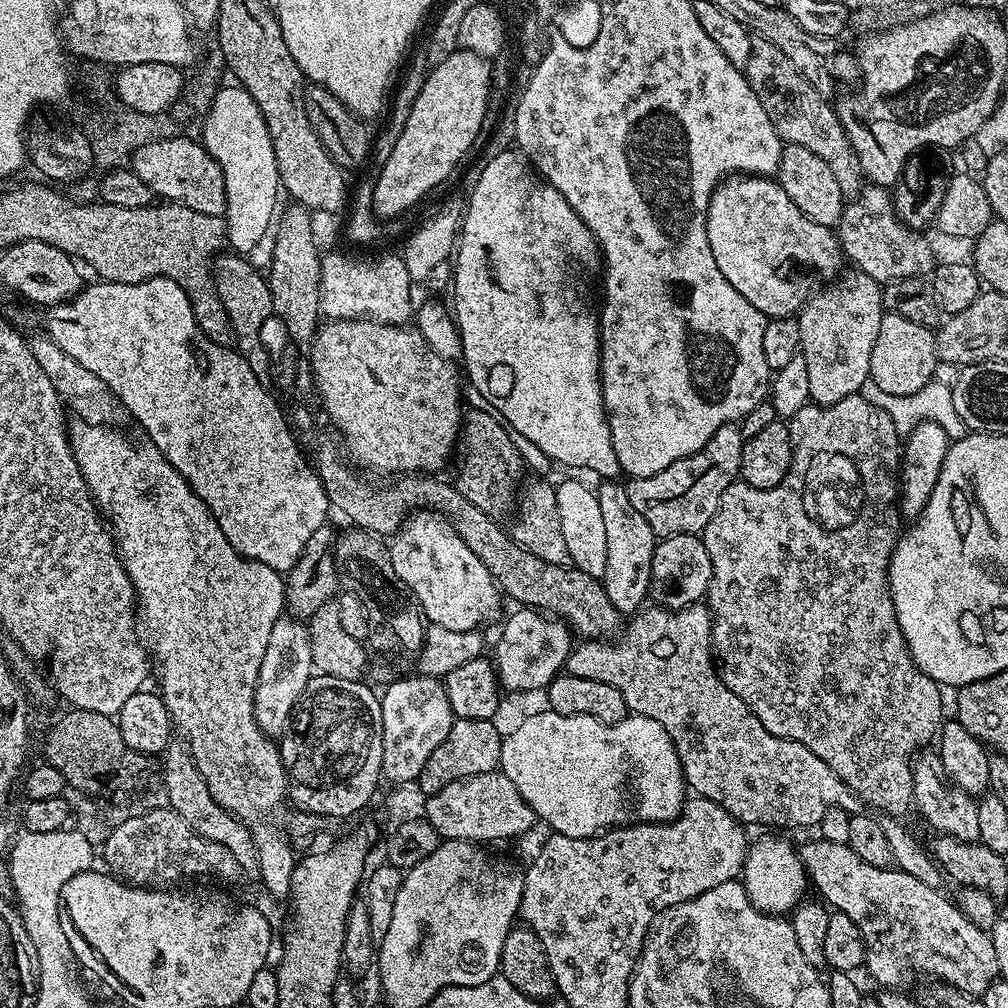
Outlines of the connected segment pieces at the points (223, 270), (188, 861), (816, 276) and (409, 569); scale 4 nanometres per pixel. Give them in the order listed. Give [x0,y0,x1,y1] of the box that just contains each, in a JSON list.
[[213,252,273,386],[102,807,242,890],[706,174,846,320],[390,510,502,632]]

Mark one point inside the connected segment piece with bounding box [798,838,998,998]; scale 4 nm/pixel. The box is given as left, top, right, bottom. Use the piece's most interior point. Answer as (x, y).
(908, 928)

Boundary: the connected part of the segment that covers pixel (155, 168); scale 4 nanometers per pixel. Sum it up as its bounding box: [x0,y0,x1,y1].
[130,134,227,216]

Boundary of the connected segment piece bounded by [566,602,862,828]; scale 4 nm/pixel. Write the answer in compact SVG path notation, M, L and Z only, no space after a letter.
M707 603L691 604L688 608L675 610L659 606L652 606L649 609L649 612L641 611L635 617L637 620L629 628L627 625L623 629L622 635L619 637L621 640L617 644L608 644L612 642L604 638L577 643L573 647L572 653L568 655L567 675L590 678L594 682L606 682L606 686L614 686L614 690L618 690L622 694L622 698L626 698L629 713L654 718L654 722L658 722L662 726L662 730L666 730L666 734L670 734L670 738L674 742L674 750L678 754L681 766L684 767L685 785L691 791L693 788L693 793L696 796L704 796L710 802L725 808L735 820L739 820L745 826L777 824L780 828L808 828L811 824L812 827L819 825L826 812L832 809L844 809L849 814L856 814L861 811L861 801L857 800L856 795L843 784L838 778L838 774L834 774L834 770L830 770L830 766L826 766L826 762L822 762L822 758L818 758L818 754L814 754L809 748L799 744L797 740L787 740L781 736L770 734L770 730L766 730L766 726L762 726L762 722L758 722L758 718L748 709L746 702L742 702L742 698L738 698L738 694L734 694L734 690L730 690L722 682L712 654L712 611L708 609Z

